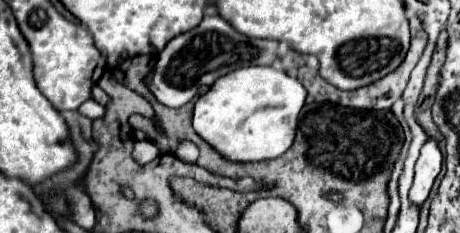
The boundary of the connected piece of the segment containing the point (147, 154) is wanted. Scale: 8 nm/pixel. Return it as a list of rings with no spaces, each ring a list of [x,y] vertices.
[[[137,141],[133,147],[133,157],[137,159],[137,163],[149,163],[153,161],[161,151],[151,143],[151,141]]]

